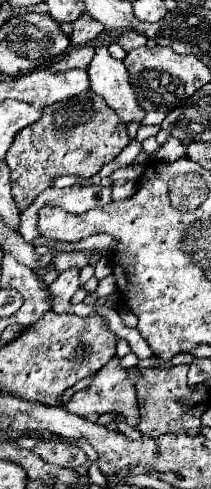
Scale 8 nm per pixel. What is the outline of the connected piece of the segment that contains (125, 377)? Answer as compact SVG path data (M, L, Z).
M113 357L105 367L101 367L93 379L93 383L81 391L77 391L73 395L73 399L67 403L67 411L69 413L75 413L75 415L89 415L89 413L121 413L125 415L127 419L133 419L139 415L139 409L137 409L137 395L135 395L135 381L129 379L129 373L131 371L139 371L139 367L133 367L133 369L123 369L121 363L119 363L119 357Z

